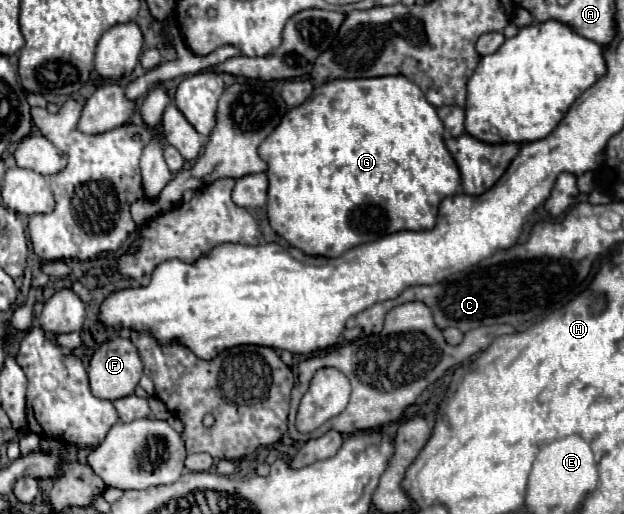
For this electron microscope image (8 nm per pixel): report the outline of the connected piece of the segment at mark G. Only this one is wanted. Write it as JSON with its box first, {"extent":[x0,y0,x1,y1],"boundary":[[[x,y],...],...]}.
{"extent":[258,76,460,256],"boundary":[[[376,76],[376,78],[338,78],[330,80],[322,86],[316,86],[312,90],[312,96],[300,108],[292,108],[284,114],[276,130],[260,144],[258,152],[260,158],[268,164],[268,220],[276,234],[280,234],[290,246],[300,248],[306,256],[340,256],[348,248],[354,248],[356,244],[366,244],[372,240],[378,240],[386,234],[394,234],[400,230],[430,230],[436,224],[438,206],[446,196],[454,196],[460,188],[460,172],[456,168],[456,162],[452,154],[448,152],[444,138],[444,124],[436,114],[436,108],[426,100],[422,90],[408,80],[406,76]]]}

